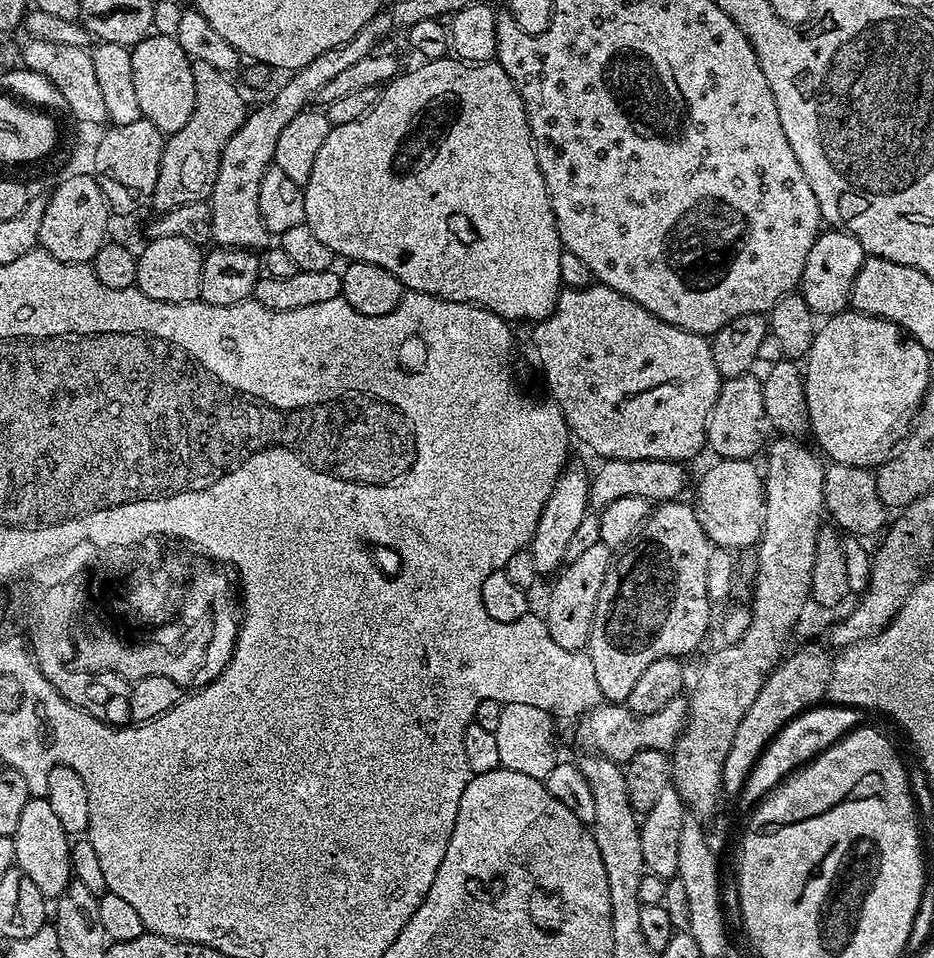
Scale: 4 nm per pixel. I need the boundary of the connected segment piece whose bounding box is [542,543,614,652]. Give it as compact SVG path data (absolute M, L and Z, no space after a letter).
M601 543L591 544L586 546L586 550L575 553L559 569L555 577L557 580L552 584L552 593L548 596L548 609L542 612L542 619L548 625L550 638L554 638L554 642L558 642L562 650L579 652L587 649L594 610L598 606L598 590L602 590L602 582L612 567L613 559L613 549Z

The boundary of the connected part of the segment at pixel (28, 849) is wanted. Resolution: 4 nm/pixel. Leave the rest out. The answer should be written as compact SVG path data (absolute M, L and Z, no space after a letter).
M30 798L22 809L22 818L18 821L16 842L16 867L42 890L45 898L61 896L66 886L74 878L70 862L70 838L62 830L54 809L47 798Z

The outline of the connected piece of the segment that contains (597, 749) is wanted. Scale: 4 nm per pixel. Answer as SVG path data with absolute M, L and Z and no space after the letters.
M679 695L657 712L645 716L637 716L620 702L601 702L596 707L588 709L579 723L581 722L580 732L584 735L585 742L592 747L589 749L593 753L611 760L615 756L625 756L629 760L642 750L658 750L667 753L673 749L676 740L679 739L684 730L687 719L688 701L683 695Z

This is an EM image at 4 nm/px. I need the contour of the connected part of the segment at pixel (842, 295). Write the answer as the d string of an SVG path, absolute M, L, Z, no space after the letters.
M839 230L821 231L816 237L814 246L810 246L810 254L806 254L806 266L802 266L798 295L817 317L837 316L839 312L849 307L854 278L865 259L866 253L858 238Z

